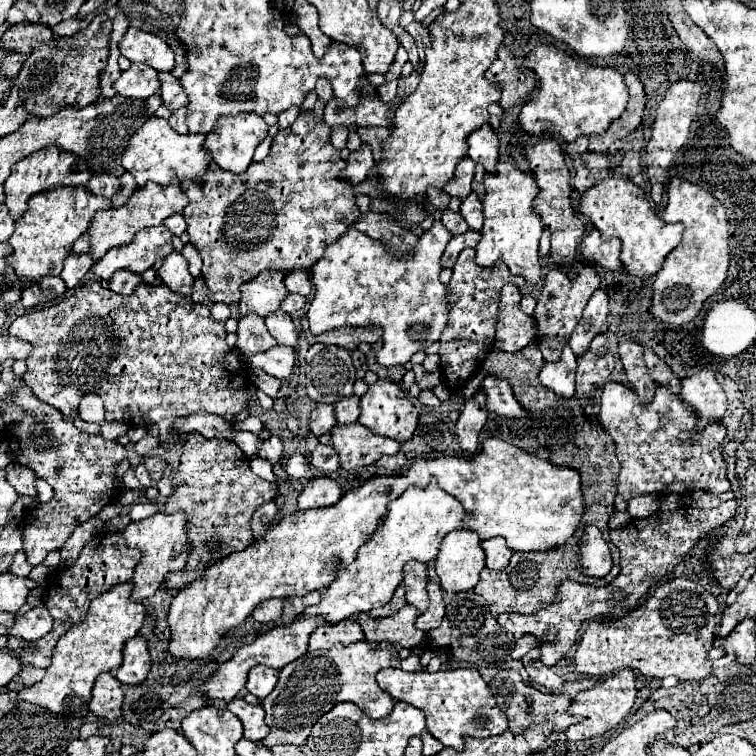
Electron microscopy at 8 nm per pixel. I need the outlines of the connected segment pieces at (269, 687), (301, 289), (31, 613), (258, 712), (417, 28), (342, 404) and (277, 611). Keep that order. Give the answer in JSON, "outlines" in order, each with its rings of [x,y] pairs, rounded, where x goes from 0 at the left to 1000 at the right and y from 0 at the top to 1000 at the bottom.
{"outlines":[[[[336,881],[328,892],[328,899],[325,899],[325,913],[336,921],[341,921],[344,926],[349,926],[365,907],[368,902],[368,886],[365,884],[357,884],[357,881]]],[[[386,357],[378,362],[376,376],[381,381],[381,386],[389,389],[399,389],[407,392],[410,389],[410,362],[405,357]]],[[[58,802],[40,804],[34,812],[21,815],[21,825],[13,831],[13,841],[24,841],[29,847],[50,847],[69,833],[69,817]]],[[[310,923],[307,929],[302,929],[299,937],[320,952],[325,979],[344,981],[357,968],[349,955],[349,937],[344,931],[328,931],[320,923]]],[[[545,29],[542,34],[537,34],[537,40],[548,50],[556,69],[561,69],[569,61],[571,50],[569,50],[569,40],[561,29]]],[[[460,524],[460,526],[450,526],[450,532],[442,534],[442,545],[444,545],[444,556],[450,561],[463,561],[474,556],[476,540],[474,540],[476,526],[474,524]]],[[[360,791],[347,796],[336,810],[333,817],[341,820],[344,825],[357,825],[357,823],[368,823],[373,817],[373,804],[376,804],[376,794],[370,791]]]]}

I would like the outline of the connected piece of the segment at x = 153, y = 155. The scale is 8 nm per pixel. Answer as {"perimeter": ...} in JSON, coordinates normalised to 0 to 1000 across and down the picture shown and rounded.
{"perimeter":[[[201,153],[177,177],[159,217],[177,233],[183,246],[190,246],[198,238],[220,246],[228,235],[235,235],[235,238],[265,235],[267,230],[272,230],[275,217],[280,214],[275,201],[270,201],[270,196],[267,196],[270,185],[272,185],[272,177],[235,177],[222,164],[222,159]]]}

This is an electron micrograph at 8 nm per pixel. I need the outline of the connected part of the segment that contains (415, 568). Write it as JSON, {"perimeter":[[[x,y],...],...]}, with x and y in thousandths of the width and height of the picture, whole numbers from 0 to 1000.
{"perimeter":[[[542,741],[534,749],[534,775],[537,775],[537,794],[545,799],[553,810],[561,810],[566,804],[566,786],[563,786],[563,746],[553,741]]]}

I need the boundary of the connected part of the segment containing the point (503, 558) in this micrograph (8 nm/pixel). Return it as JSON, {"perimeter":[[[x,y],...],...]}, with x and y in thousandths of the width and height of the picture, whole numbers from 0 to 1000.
{"perimeter":[[[648,712],[638,717],[638,728],[643,730],[643,749],[653,751],[653,754],[664,754],[667,749],[672,749],[677,728],[669,722],[669,717],[664,712]]]}

